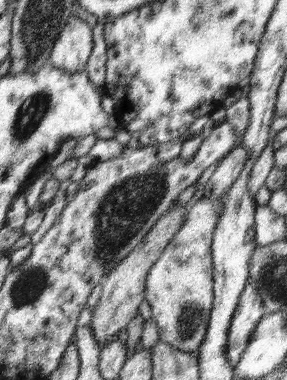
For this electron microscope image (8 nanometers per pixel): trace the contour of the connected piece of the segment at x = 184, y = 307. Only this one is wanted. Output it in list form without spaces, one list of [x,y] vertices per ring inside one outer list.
[[[202,197],[190,209],[186,221],[181,225],[164,251],[158,256],[152,271],[148,275],[148,287],[145,288],[145,300],[151,307],[152,319],[158,326],[160,340],[173,349],[191,353],[201,348],[202,341],[208,333],[210,317],[212,317],[212,258],[210,243],[212,233],[216,231],[217,219],[221,212],[220,197]]]

